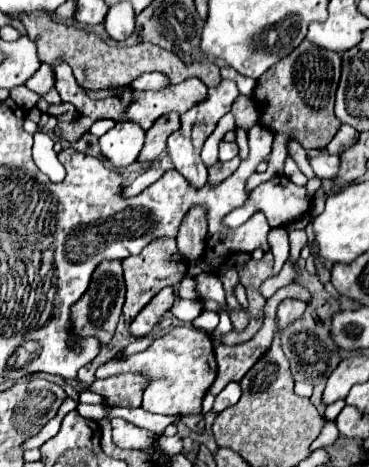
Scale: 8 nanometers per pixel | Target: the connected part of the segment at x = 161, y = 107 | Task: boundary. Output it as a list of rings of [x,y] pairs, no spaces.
[[[58,60],[54,64],[54,78],[56,78],[56,90],[62,98],[62,102],[70,102],[72,106],[76,106],[80,118],[76,122],[60,122],[54,130],[56,136],[68,140],[68,142],[76,142],[80,140],[88,130],[90,126],[96,122],[96,120],[102,120],[102,118],[110,118],[114,122],[120,122],[120,120],[132,120],[136,124],[140,124],[144,130],[148,130],[162,114],[168,114],[168,112],[178,112],[178,114],[184,114],[186,110],[190,110],[196,102],[204,100],[206,98],[206,90],[204,88],[204,82],[198,80],[198,78],[188,78],[180,84],[168,84],[166,88],[162,90],[146,90],[146,92],[138,92],[138,90],[132,90],[132,88],[122,88],[120,94],[114,94],[110,98],[104,98],[104,100],[92,100],[74,80],[72,76],[72,70],[70,66],[64,62],[64,60]]]

